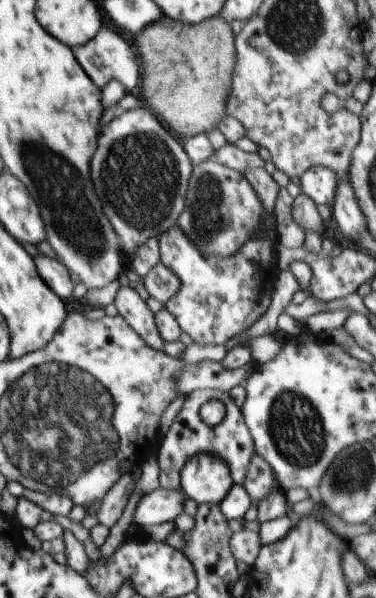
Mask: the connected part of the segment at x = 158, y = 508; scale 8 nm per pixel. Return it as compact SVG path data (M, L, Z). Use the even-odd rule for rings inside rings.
M158 488L156 491L148 492L144 494L141 502L135 511L134 524L139 527L146 527L147 525L158 525L165 521L174 521L182 511L184 511L184 501L188 499L183 493L182 489L176 488Z

